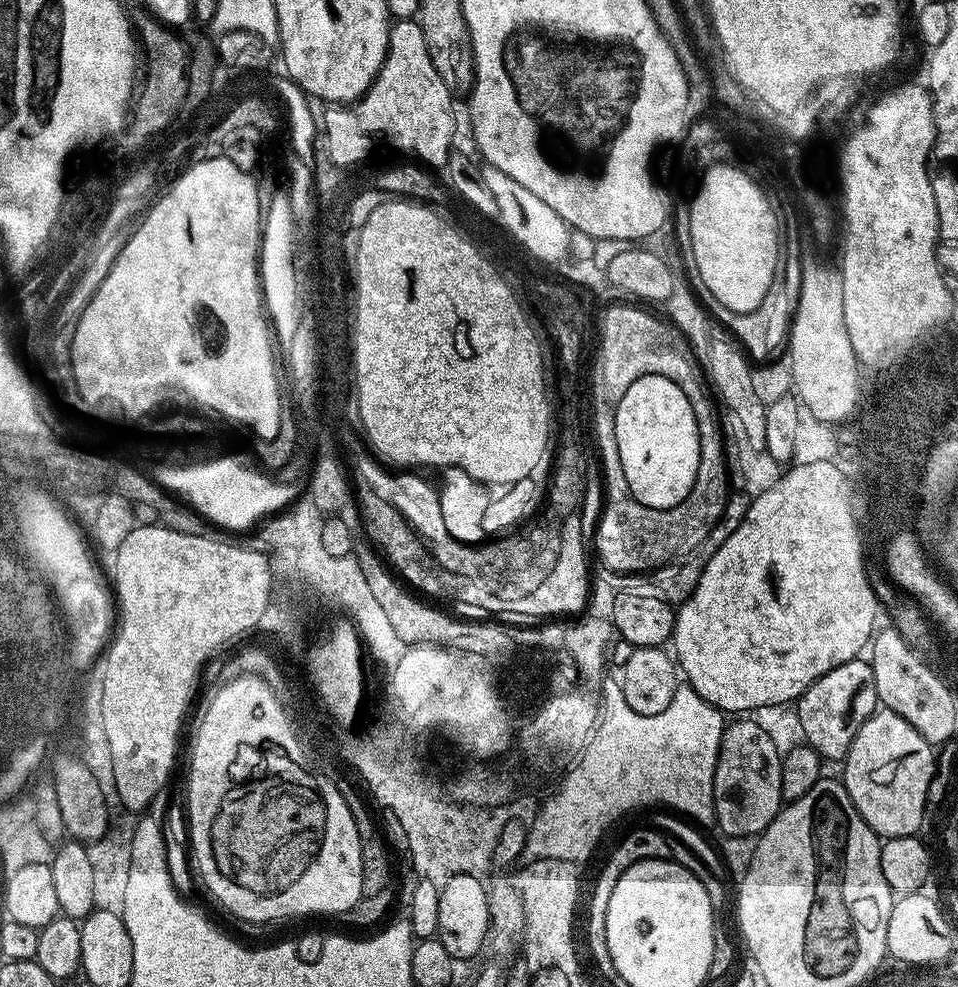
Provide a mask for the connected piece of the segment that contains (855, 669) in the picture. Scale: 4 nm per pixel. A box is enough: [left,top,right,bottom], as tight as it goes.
[794,658,878,761]

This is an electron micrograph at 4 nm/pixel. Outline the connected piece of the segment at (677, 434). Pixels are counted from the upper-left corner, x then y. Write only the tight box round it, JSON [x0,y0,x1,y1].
[616,380,700,508]

